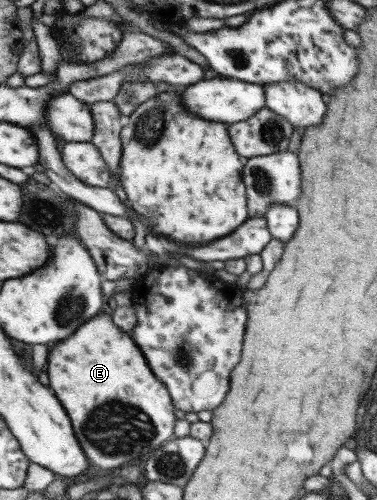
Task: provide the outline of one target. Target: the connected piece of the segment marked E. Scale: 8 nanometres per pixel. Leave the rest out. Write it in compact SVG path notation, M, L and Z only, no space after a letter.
M108 308L87 320L87 323L81 323L73 335L53 347L45 365L49 390L63 406L70 419L73 435L90 466L99 469L122 467L146 453L153 452L173 435L177 419L173 414L174 407L168 392L151 373L143 354L135 346L129 333L121 332L111 322Z

